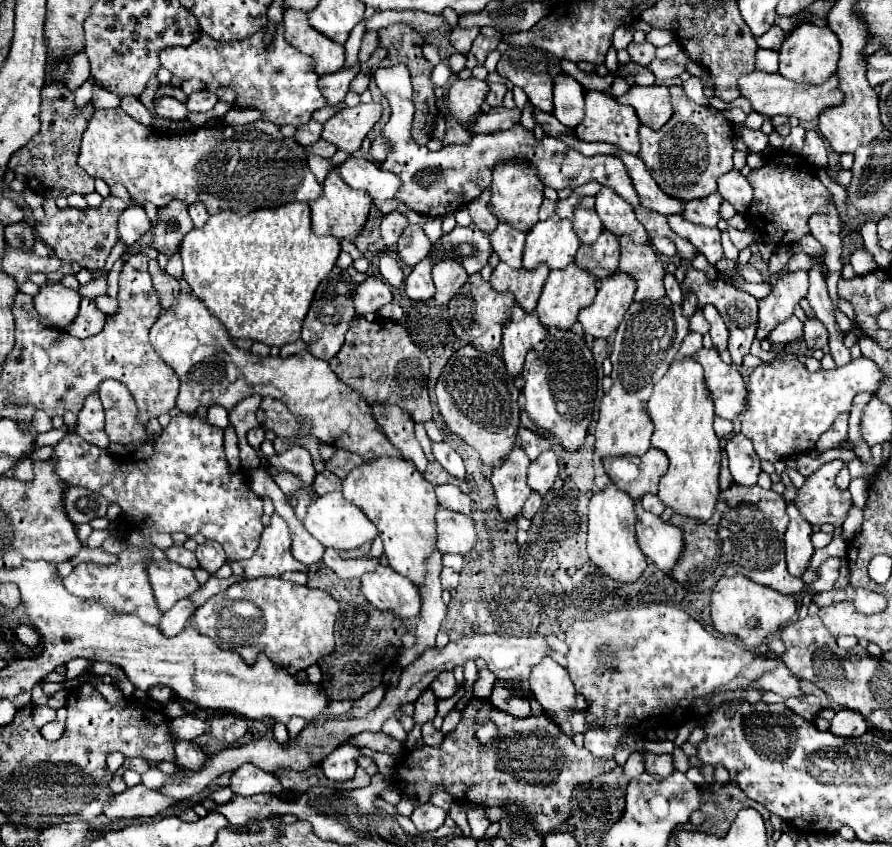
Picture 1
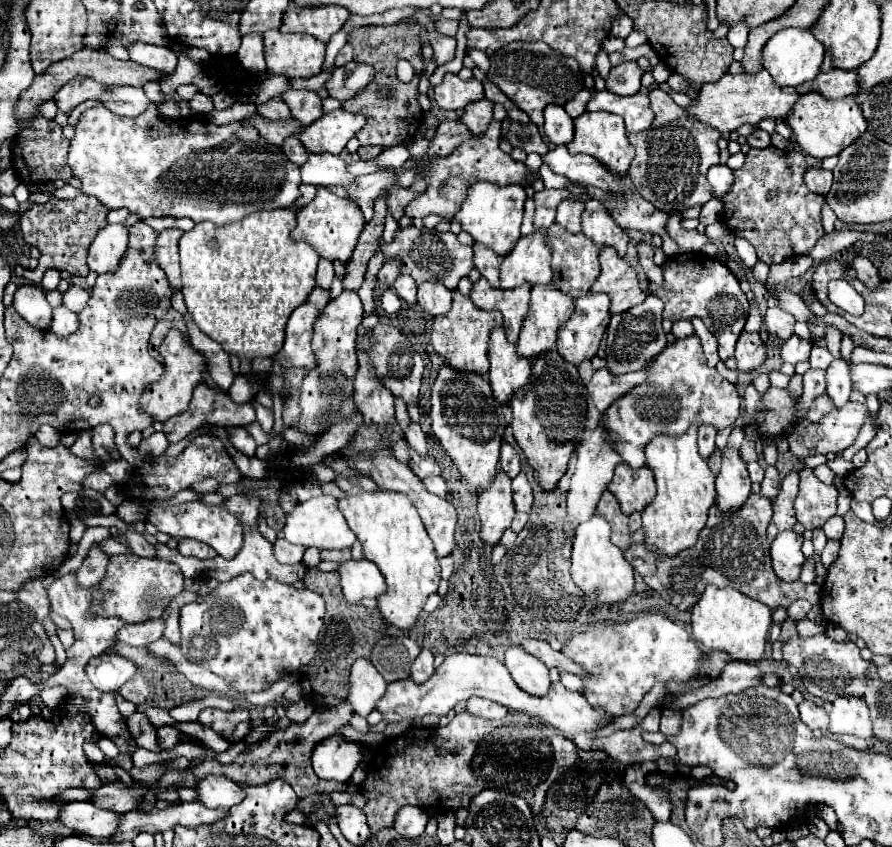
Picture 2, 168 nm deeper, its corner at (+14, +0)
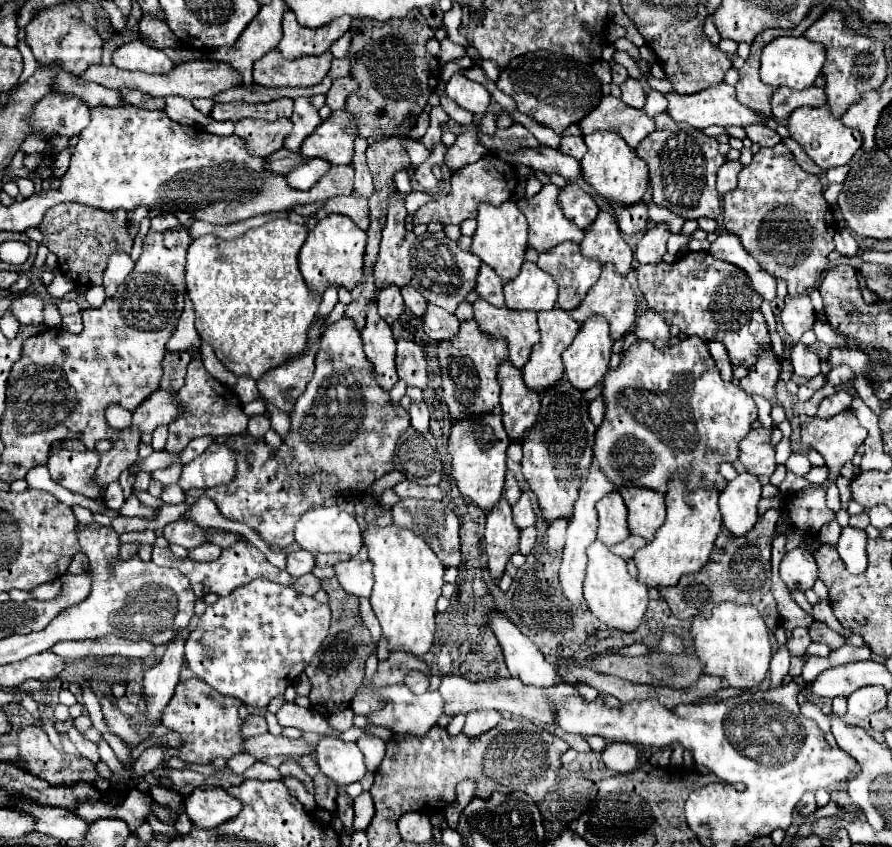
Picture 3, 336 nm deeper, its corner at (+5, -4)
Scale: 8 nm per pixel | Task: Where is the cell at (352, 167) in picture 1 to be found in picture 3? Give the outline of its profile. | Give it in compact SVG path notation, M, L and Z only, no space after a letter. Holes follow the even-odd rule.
M305 159L301 165L291 169L285 179L287 179L289 187L307 191L329 171L329 167L331 165L325 159Z

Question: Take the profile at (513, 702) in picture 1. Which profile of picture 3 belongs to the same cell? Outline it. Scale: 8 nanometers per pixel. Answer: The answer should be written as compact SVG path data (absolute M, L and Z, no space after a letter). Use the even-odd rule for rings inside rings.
M475 711L473 715L467 715L467 721L463 725L463 735L467 737L479 737L481 733L493 729L503 719L497 711Z

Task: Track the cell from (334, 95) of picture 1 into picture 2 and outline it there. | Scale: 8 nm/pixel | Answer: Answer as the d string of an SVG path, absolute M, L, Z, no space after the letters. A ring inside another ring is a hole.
M290 89L280 95L284 103L288 103L290 111L294 111L294 119L298 119L304 125L314 123L324 111L322 111L322 99L316 91L306 89Z

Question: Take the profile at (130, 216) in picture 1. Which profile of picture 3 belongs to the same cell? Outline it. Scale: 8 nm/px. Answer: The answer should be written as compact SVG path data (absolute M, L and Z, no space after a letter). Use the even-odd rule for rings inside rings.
M115 251L115 255L111 255L107 271L105 271L105 279L103 279L103 287L105 287L105 295L107 299L111 299L117 291L117 287L125 281L125 277L133 271L133 261L129 255L123 255L121 251Z

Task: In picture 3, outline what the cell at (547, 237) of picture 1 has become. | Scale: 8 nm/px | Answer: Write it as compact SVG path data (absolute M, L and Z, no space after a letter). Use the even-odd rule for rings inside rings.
M523 263L517 279L503 287L505 307L515 311L549 311L557 305L555 279L541 271L535 263Z

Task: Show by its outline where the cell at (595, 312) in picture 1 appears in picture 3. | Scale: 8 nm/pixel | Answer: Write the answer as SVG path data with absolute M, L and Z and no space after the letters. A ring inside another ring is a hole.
M599 315L587 319L587 325L577 333L573 343L563 353L565 377L577 391L587 391L601 383L609 369L613 341L609 327Z

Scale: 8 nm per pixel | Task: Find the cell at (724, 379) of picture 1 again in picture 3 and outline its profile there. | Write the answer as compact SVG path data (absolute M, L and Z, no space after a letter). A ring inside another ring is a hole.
M687 337L665 349L657 349L649 341L635 341L625 351L619 367L609 369L603 377L601 397L605 401L605 417L595 431L593 455L617 489L635 485L667 493L667 483L677 473L691 491L711 487L723 491L727 481L719 473L719 465L737 461L739 441L751 431L753 421L757 421L755 401L741 387L721 379L707 343L695 337Z

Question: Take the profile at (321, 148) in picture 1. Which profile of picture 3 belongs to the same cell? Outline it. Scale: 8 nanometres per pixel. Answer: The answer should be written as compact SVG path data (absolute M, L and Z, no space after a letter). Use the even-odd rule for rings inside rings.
M279 149L275 153L271 153L265 161L265 169L275 173L275 175L287 175L287 171L291 171L293 167L297 167L303 161L303 157L299 153L291 153L287 149Z

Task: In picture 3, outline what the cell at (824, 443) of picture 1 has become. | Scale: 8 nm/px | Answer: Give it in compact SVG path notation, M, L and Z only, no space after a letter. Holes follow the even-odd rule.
M837 391L835 395L831 395L831 397L827 397L827 399L823 399L821 401L821 405L819 405L819 411L817 411L817 417L829 417L829 415L833 415L833 413L841 413L841 411L845 411L845 409L849 409L851 407L851 395L849 393L845 393L845 391Z

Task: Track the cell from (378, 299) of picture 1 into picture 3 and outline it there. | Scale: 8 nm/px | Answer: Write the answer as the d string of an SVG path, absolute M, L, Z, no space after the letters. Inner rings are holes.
M343 317L329 325L321 337L315 357L315 375L291 411L291 429L281 445L273 449L263 439L255 439L249 433L229 437L227 445L237 455L235 479L227 485L209 487L205 493L219 507L221 515L249 525L267 545L289 547L293 543L293 527L307 509L321 507L331 497L359 499L377 479L387 471L393 471L391 455L407 427L407 411L401 405L393 405L389 393L377 385L371 361L363 353L361 335L355 329L355 323Z

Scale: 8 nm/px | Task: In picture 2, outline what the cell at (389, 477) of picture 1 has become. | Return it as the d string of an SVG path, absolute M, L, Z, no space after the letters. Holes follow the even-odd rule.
M376 489L346 493L342 499L338 499L338 509L362 543L364 557L378 565L388 583L386 595L378 599L378 609L382 611L382 617L400 629L410 629L416 623L428 595L436 593L440 583L438 557L434 555L432 541L414 503L408 495L400 491Z

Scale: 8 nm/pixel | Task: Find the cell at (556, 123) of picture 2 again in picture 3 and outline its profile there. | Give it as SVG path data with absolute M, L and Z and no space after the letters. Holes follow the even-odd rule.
M565 137L563 143L561 143L561 149L559 149L559 151L565 153L565 155L575 157L577 161L581 161L583 155L587 153L587 145L585 145L583 137Z

